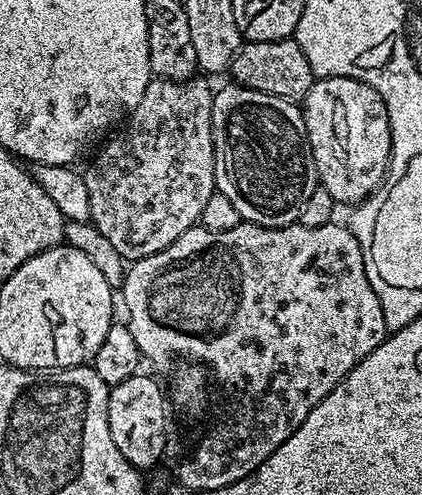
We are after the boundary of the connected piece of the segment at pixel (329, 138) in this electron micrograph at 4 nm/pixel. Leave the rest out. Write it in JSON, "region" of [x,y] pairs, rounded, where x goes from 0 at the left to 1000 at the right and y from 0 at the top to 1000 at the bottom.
{"region":[[[756,158],[725,188],[720,228],[756,370],[791,398],[794,410],[860,408],[896,382],[924,329],[924,244],[910,218],[910,202],[900,202],[900,194],[877,172],[841,158]]]}

